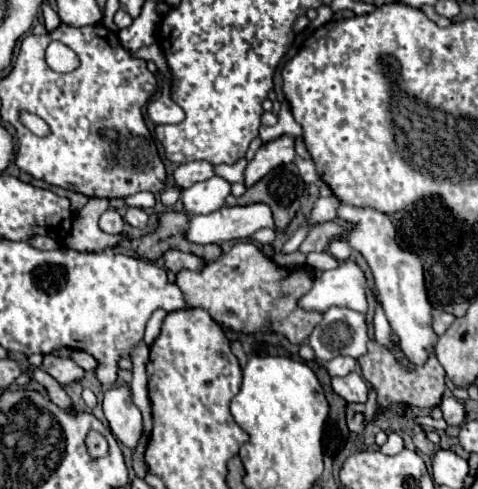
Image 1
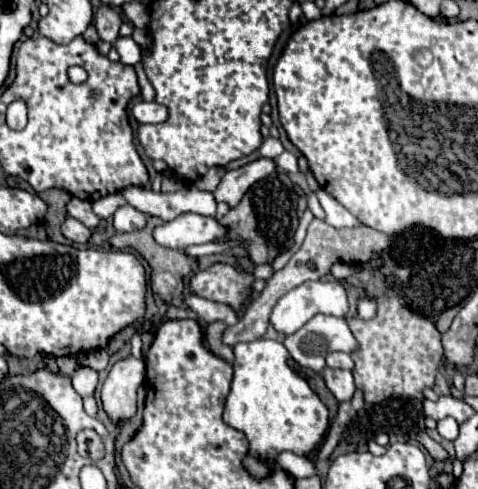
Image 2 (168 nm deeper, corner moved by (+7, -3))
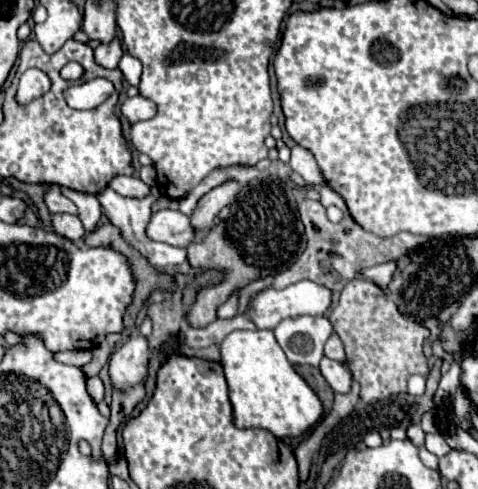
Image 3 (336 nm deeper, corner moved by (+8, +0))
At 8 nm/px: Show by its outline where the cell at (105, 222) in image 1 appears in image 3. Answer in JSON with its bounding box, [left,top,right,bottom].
[44,185,78,215]

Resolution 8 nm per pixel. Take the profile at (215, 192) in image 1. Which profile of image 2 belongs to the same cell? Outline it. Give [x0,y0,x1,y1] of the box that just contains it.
[121,186,217,222]

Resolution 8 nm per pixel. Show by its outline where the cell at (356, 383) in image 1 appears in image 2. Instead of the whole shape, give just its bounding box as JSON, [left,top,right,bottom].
[323,368,355,402]

